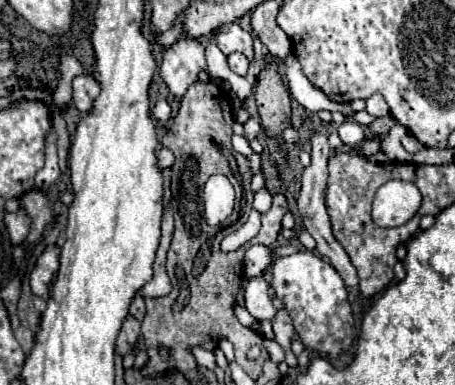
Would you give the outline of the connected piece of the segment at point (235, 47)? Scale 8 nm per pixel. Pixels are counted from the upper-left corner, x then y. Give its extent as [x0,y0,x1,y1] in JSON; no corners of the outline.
[216,23,254,61]

